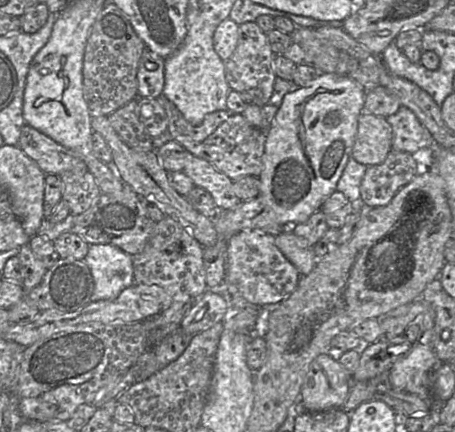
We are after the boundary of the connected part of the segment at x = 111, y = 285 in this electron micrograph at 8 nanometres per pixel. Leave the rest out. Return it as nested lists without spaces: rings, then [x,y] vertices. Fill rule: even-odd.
[[[90,245],[84,261],[94,282],[91,302],[114,300],[134,283],[133,256],[114,245]]]

